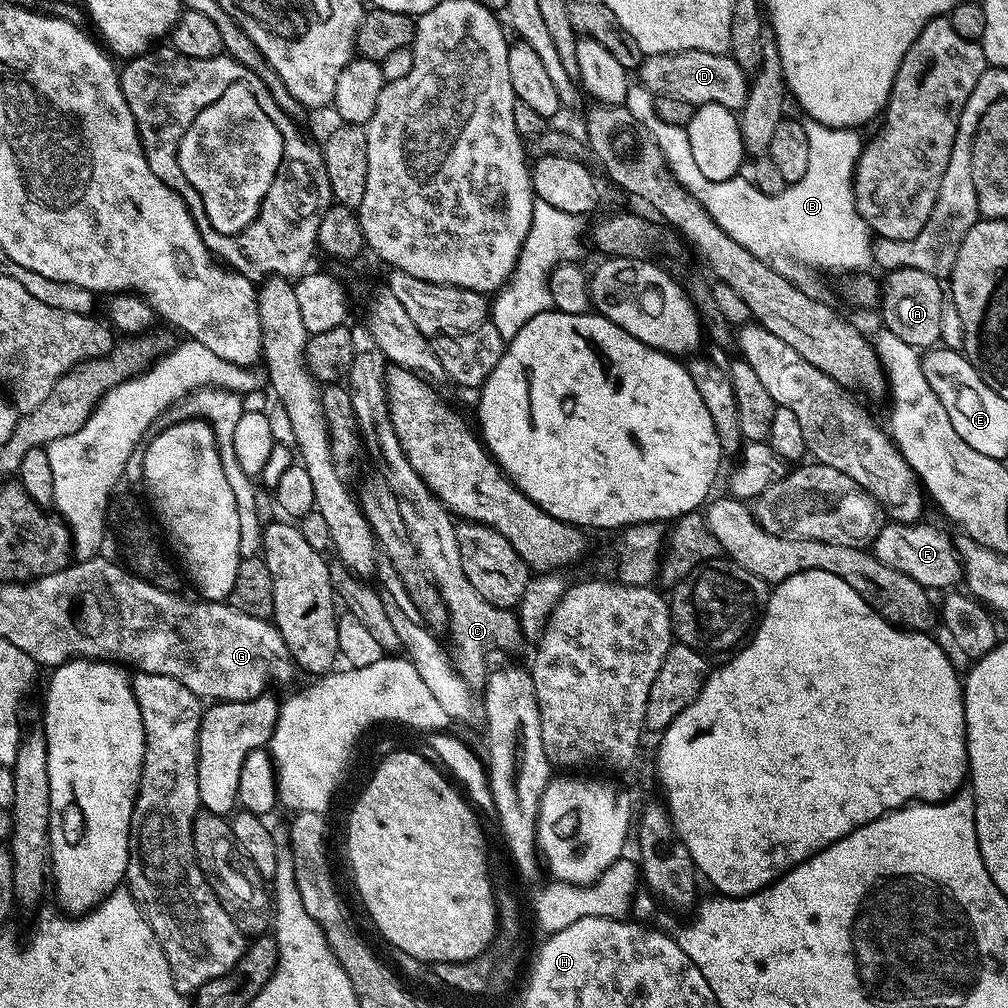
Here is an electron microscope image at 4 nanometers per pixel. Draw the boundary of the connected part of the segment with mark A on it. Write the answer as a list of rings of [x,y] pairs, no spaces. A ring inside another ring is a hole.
[[[904,267],[904,268],[895,268],[891,269],[890,271],[887,271],[885,273],[886,278],[883,277],[883,280],[881,281],[881,292],[880,292],[880,302],[879,302],[879,309],[882,310],[882,318],[885,322],[883,324],[885,326],[885,329],[889,332],[892,332],[895,334],[896,337],[900,338],[902,342],[906,342],[907,345],[912,346],[913,348],[917,350],[928,350],[932,347],[935,347],[936,345],[939,345],[941,343],[941,318],[942,318],[942,310],[943,306],[946,303],[946,290],[944,287],[944,290],[941,286],[943,284],[941,282],[941,279],[939,277],[936,277],[934,275],[928,275],[925,271],[922,270],[914,270],[912,267]]]

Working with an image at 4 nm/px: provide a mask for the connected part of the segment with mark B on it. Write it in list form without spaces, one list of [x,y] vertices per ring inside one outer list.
[[[636,82],[629,87],[626,107],[630,110],[630,114],[634,114],[634,118],[638,118],[638,122],[642,122],[642,126],[646,126],[646,130],[652,132],[652,137],[658,142],[664,155],[665,165],[672,169],[672,176],[702,204],[710,214],[710,218],[714,218],[714,222],[718,222],[718,226],[722,226],[722,230],[726,230],[726,234],[730,234],[730,238],[734,238],[734,242],[738,242],[743,248],[750,250],[750,254],[754,254],[754,258],[758,258],[774,270],[778,270],[778,274],[786,277],[791,284],[807,285],[807,280],[812,276],[812,268],[817,268],[820,272],[855,274],[863,273],[868,268],[867,264],[873,263],[874,233],[862,218],[862,214],[858,214],[854,186],[852,185],[857,158],[860,157],[864,145],[859,131],[821,127],[819,129],[820,136],[816,136],[816,134],[812,134],[818,128],[816,121],[805,119],[803,121],[804,128],[810,133],[807,138],[810,149],[810,166],[806,166],[806,174],[798,183],[785,186],[777,196],[757,198],[760,196],[758,186],[749,184],[743,178],[710,182],[710,178],[706,178],[706,174],[702,174],[702,170],[698,170],[698,165],[694,163],[694,154],[690,154],[688,129],[670,126],[670,122],[662,122],[662,118],[658,118],[656,113],[656,101],[643,84]]]

